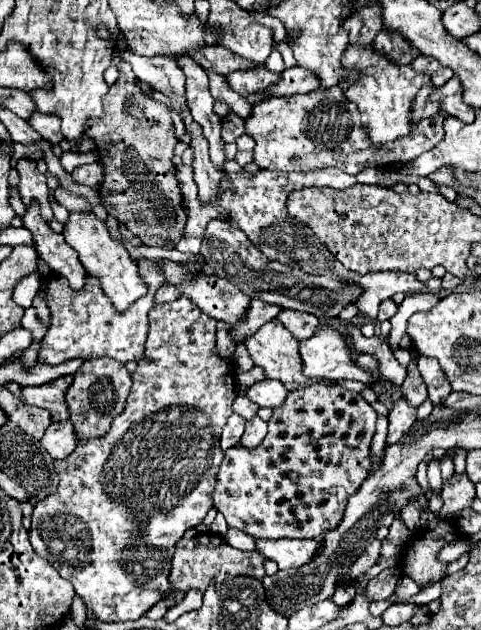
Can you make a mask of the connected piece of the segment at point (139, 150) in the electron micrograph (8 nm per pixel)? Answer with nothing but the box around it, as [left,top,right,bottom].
[83,62,187,248]

